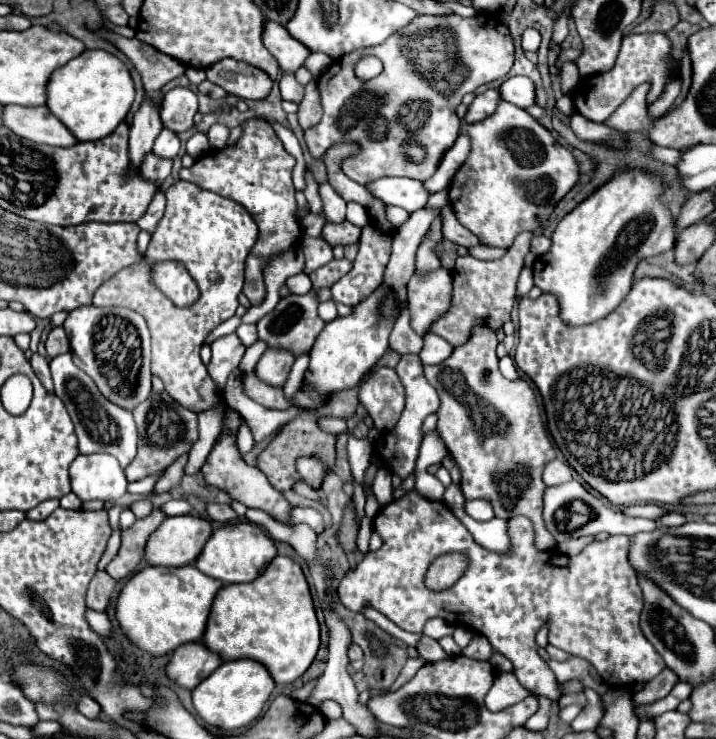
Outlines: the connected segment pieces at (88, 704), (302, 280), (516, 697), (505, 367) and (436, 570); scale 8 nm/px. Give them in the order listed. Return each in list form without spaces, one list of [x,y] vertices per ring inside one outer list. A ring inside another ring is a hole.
[[[83,694],[77,705],[77,710],[87,718],[99,719],[102,713],[100,705],[88,694]]]
[[[298,273],[290,279],[286,279],[286,287],[290,293],[296,293],[296,295],[304,295],[310,291],[312,283],[310,283],[310,277],[306,273]]]
[[[498,673],[492,689],[488,691],[488,695],[484,699],[484,704],[490,711],[496,712],[512,706],[528,696],[530,693],[522,687],[514,673]]]
[[[506,355],[506,357],[500,359],[500,371],[502,371],[502,375],[508,377],[508,379],[516,379],[516,377],[518,377],[518,371],[516,371],[516,367],[514,367],[514,359],[512,359],[510,355]]]
[[[463,553],[440,555],[440,559],[436,559],[434,565],[430,565],[426,571],[426,587],[432,591],[448,589],[462,577],[467,565],[467,558]]]

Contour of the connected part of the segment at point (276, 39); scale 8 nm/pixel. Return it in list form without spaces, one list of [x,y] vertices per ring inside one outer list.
[[[270,21],[270,25],[266,25],[264,29],[264,45],[278,59],[284,75],[286,71],[296,71],[298,67],[302,67],[304,59],[310,55],[310,51],[302,43],[298,43],[284,25],[278,25],[274,21]]]

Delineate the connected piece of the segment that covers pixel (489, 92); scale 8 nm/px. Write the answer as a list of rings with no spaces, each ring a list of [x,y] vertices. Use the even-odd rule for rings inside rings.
[[[486,89],[484,93],[476,95],[476,99],[470,103],[464,121],[466,121],[466,123],[476,123],[476,121],[486,119],[488,115],[492,115],[492,113],[496,111],[498,103],[500,103],[498,89]]]

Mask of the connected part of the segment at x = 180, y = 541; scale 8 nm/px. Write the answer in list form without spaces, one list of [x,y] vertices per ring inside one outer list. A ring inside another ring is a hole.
[[[198,515],[168,517],[148,539],[144,557],[154,567],[192,565],[210,533],[210,523]]]

